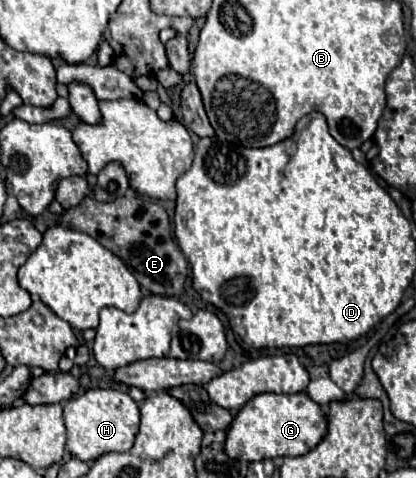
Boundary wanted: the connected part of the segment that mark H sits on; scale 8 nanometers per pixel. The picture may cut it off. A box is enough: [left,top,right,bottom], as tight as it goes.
[64,388,138,462]

